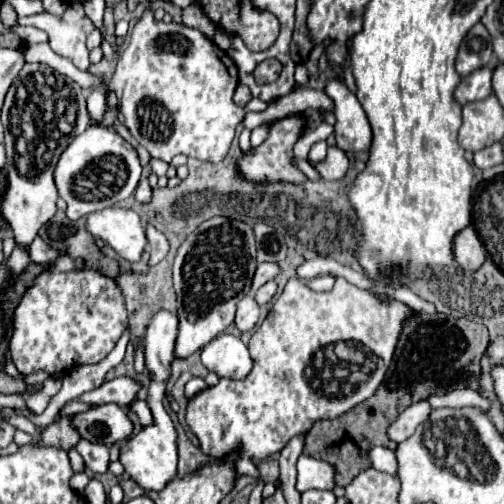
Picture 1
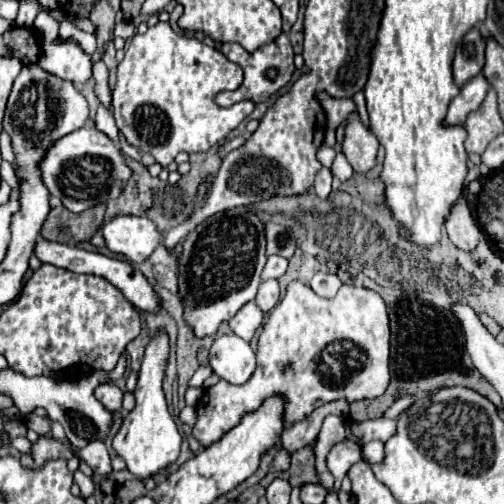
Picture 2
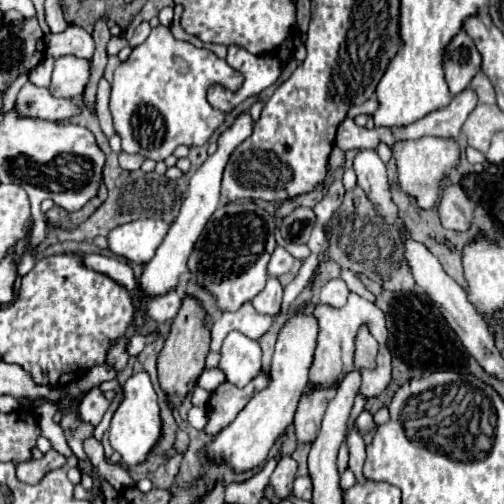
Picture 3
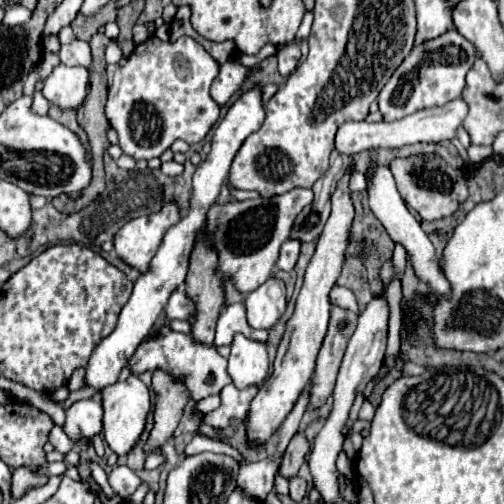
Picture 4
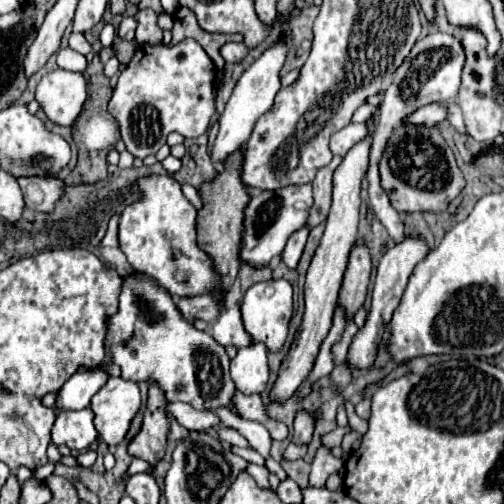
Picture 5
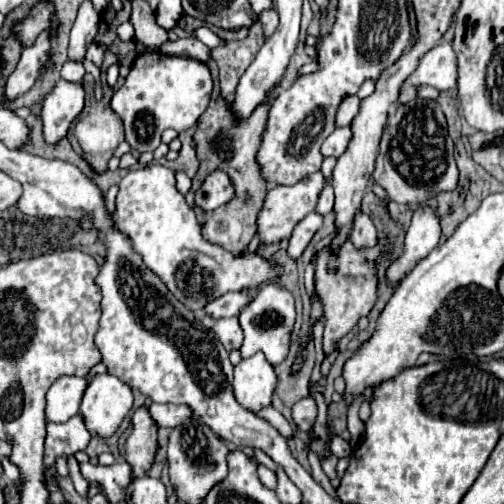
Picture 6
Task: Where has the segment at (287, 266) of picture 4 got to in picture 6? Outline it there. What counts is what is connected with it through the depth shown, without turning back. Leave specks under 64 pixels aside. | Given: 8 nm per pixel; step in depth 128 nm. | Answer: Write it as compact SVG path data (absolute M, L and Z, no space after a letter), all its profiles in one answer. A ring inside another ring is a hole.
M310 212L300 224L296 224L292 236L290 236L290 244L288 244L288 256L298 260L302 256L302 252L306 250L308 242L312 240L314 232L322 226L322 216L316 212Z

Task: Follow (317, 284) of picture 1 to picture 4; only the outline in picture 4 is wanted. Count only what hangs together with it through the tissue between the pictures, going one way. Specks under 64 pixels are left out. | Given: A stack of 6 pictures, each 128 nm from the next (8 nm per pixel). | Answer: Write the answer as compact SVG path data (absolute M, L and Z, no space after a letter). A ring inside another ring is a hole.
M334 286L334 288L332 288L332 292L330 292L330 304L358 314L356 298L354 298L354 294L352 294L348 288L344 288L344 286Z

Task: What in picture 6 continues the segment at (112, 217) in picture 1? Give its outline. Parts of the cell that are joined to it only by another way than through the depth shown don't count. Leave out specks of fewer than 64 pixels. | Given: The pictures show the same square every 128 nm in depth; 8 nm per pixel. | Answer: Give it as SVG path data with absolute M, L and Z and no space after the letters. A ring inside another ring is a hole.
M160 164L130 170L122 178L116 198L116 226L132 240L134 252L142 256L144 264L168 286L168 290L186 308L198 314L210 300L230 290L266 284L272 272L280 272L272 262L248 250L236 258L224 248L208 244L202 238L202 228L196 222L194 210L176 188L174 172Z

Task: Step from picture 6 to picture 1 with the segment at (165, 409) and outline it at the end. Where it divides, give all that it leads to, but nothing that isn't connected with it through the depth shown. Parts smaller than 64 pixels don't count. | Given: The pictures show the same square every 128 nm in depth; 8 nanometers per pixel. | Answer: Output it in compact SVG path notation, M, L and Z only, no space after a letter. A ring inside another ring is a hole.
M336 278L330 292L314 292L300 280L290 280L266 320L248 342L248 350L254 360L252 372L242 380L220 378L216 386L192 396L186 406L186 424L200 440L204 454L214 460L224 460L226 456L236 454L238 458L234 460L234 468L238 476L248 476L252 460L264 460L280 452L290 438L304 436L314 422L322 418L338 418L374 396L392 362L400 328L404 326L404 320L412 316L416 316L416 312L410 306L402 302L384 302L370 290L356 288L344 278ZM340 342L360 344L360 350L346 352L344 358L336 356L334 348Z

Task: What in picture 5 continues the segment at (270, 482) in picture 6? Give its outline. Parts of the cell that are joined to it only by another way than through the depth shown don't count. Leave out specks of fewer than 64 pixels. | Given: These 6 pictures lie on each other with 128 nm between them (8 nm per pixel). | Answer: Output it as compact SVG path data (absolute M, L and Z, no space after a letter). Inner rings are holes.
M248 466L246 468L246 472L254 478L254 482L260 486L260 488L268 488L268 476L270 476L270 472L268 472L268 468L266 466Z

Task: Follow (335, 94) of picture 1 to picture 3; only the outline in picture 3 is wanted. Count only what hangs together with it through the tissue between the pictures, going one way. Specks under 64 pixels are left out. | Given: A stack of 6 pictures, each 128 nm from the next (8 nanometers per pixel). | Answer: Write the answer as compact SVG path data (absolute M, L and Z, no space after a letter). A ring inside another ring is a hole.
M360 150L356 152L352 170L358 176L358 184L364 188L368 198L376 204L378 212L386 218L386 222L400 222L398 206L392 202L388 192L386 166L376 154L376 150Z

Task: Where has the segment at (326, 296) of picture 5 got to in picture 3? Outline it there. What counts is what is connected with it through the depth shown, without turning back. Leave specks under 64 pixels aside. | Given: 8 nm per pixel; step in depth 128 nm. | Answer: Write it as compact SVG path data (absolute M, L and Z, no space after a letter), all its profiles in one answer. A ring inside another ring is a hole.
M304 306L280 330L276 352L272 358L272 368L270 368L270 376L272 376L270 386L266 390L258 392L244 406L244 410L236 416L236 420L230 426L226 426L222 432L218 432L214 436L214 440L204 448L204 454L210 460L226 462L234 472L252 470L266 460L276 438L282 436L284 430L292 424L298 400L308 382L308 370L312 364L316 336L318 336L318 322L310 312L312 312L312 308Z

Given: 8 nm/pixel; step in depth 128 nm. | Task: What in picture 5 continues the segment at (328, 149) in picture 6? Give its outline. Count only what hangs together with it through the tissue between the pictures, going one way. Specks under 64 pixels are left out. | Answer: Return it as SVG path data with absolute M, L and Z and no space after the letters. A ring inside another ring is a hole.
M348 124L342 130L338 130L332 138L330 138L330 150L338 156L344 156L354 144L358 144L360 140L364 140L370 134L366 124Z

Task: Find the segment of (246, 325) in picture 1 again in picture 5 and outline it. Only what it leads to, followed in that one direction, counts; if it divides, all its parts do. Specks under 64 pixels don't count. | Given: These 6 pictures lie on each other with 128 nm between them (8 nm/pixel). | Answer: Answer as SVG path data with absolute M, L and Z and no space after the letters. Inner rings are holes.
M240 306L226 308L216 318L216 322L212 324L210 334L222 346L230 346L232 344L236 348L242 348L242 346L250 346L252 344L252 336L248 336L248 332L244 330L242 318L240 318Z

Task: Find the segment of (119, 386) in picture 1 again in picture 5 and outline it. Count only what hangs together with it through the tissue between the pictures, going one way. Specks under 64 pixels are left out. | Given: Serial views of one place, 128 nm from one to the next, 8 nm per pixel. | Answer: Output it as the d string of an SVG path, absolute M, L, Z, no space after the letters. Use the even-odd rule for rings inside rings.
M90 408L62 410L52 428L52 442L56 446L66 444L70 448L82 446L82 450L88 450L96 438L98 432L94 428L94 416Z

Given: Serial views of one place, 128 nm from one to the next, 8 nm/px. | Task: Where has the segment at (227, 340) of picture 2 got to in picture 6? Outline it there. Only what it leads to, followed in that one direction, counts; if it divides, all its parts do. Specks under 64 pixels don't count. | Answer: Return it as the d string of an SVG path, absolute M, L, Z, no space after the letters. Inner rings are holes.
M256 352L250 358L242 358L234 366L234 396L250 412L258 412L264 406L270 406L272 394L276 390L276 374L272 364L268 364L262 352Z

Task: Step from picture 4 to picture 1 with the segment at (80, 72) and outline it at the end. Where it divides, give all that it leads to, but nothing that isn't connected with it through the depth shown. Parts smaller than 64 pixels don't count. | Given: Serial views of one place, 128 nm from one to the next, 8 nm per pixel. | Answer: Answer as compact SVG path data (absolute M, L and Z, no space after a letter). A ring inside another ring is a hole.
M72 2L68 10L62 16L52 16L52 14L34 14L28 18L20 20L22 24L32 24L36 28L42 28L48 38L50 46L56 54L66 56L74 62L76 68L88 70L90 60L88 60L88 48L86 48L86 24L92 24L88 20L82 2Z

